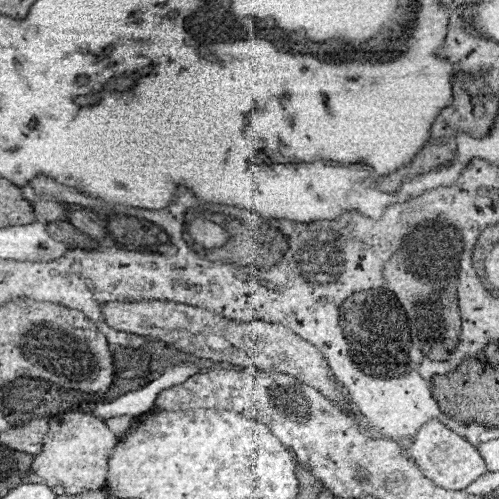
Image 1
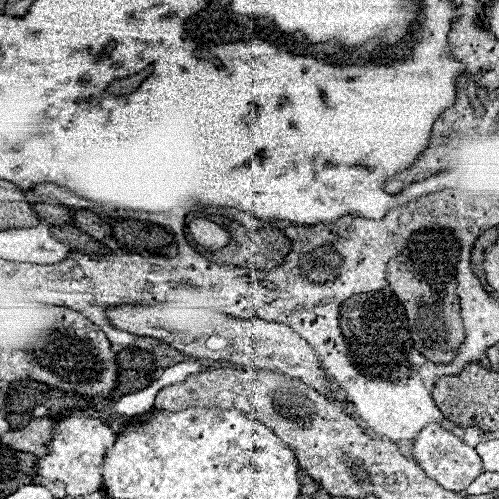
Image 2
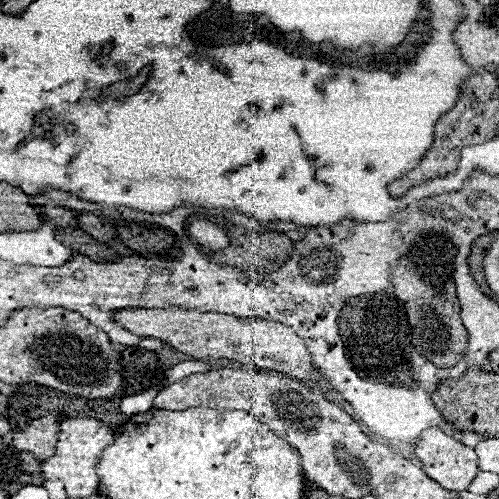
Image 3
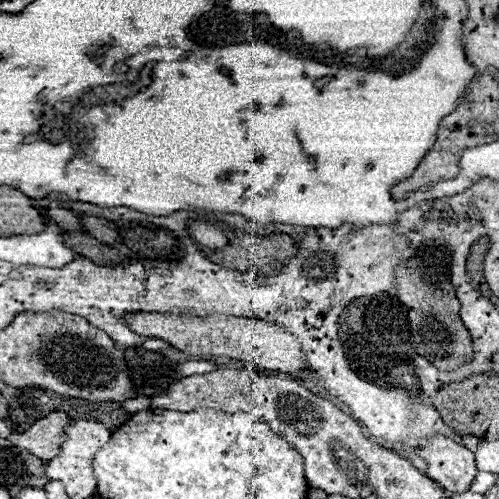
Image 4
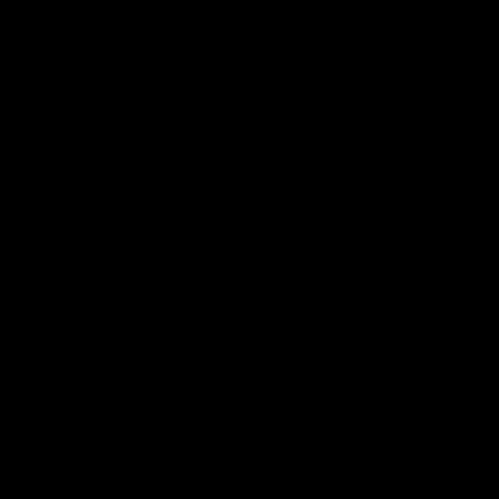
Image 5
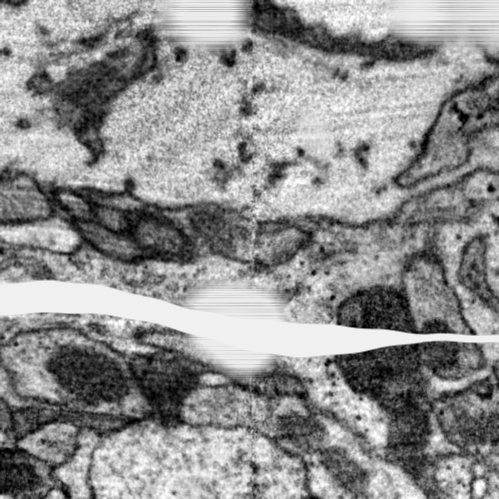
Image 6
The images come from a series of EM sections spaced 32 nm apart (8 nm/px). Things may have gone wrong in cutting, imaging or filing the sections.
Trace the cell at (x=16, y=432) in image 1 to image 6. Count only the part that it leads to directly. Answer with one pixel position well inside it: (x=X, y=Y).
(x=56, y=441)

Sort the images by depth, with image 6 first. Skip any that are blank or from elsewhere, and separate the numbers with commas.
6, 4, 3, 2, 1

